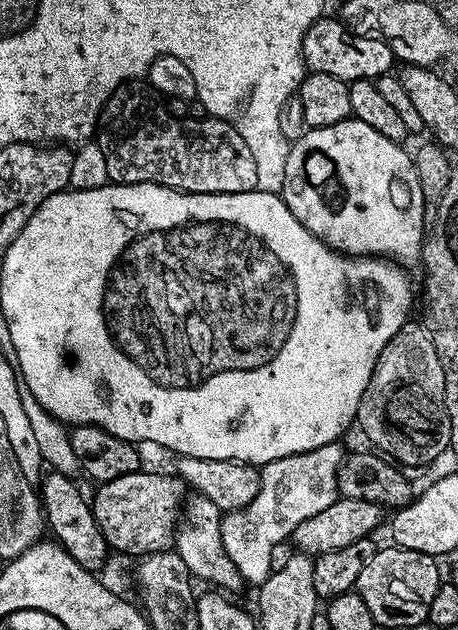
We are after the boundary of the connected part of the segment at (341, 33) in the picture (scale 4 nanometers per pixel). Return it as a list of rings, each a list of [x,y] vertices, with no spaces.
[[[321,18],[309,26],[303,39],[303,62],[311,72],[333,74],[333,78],[352,80],[373,80],[386,76],[396,67],[397,61],[390,44],[377,38],[365,38],[353,34],[344,26],[342,19]]]

